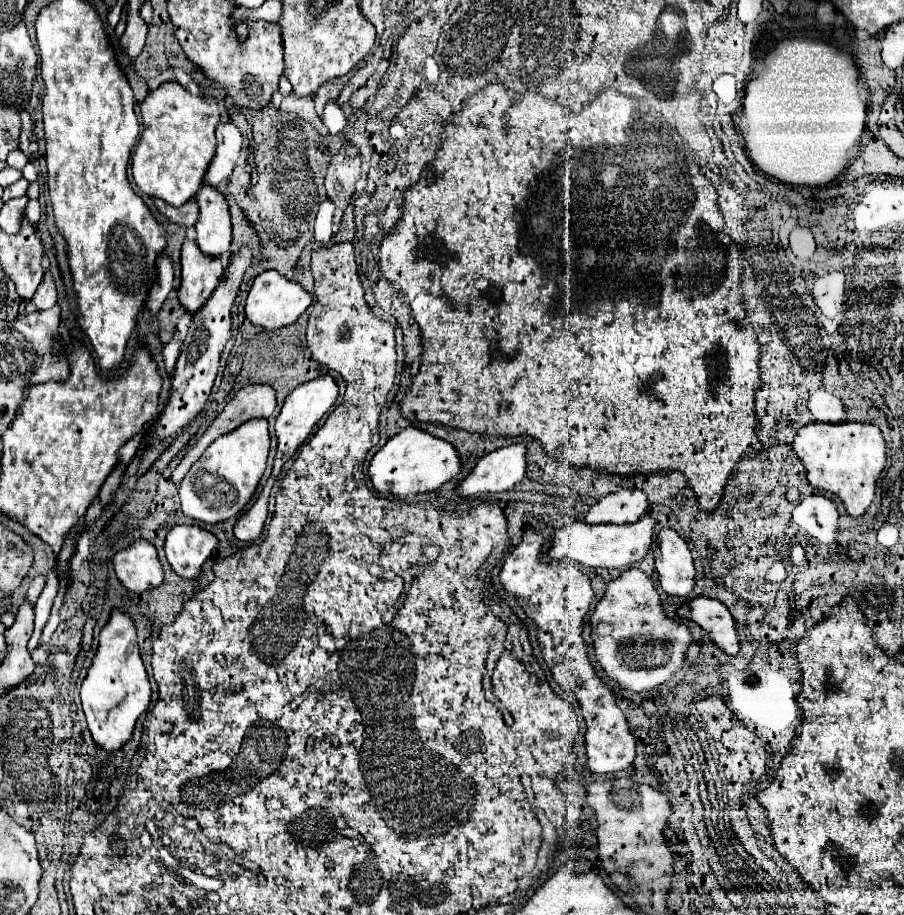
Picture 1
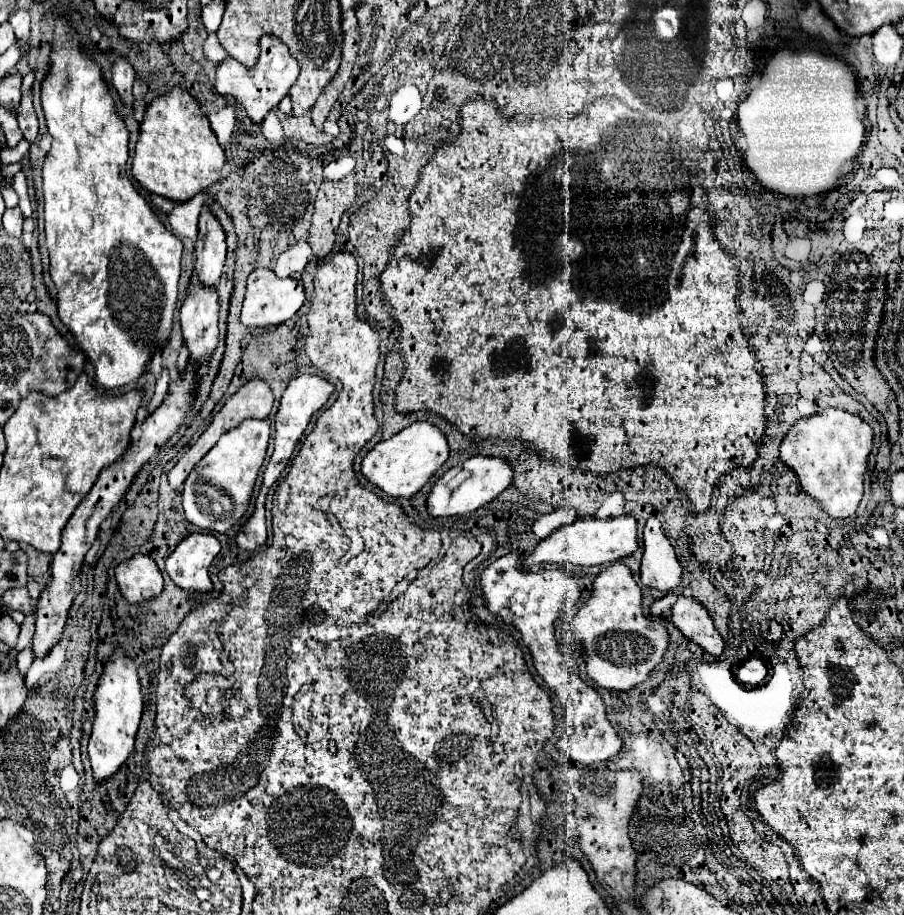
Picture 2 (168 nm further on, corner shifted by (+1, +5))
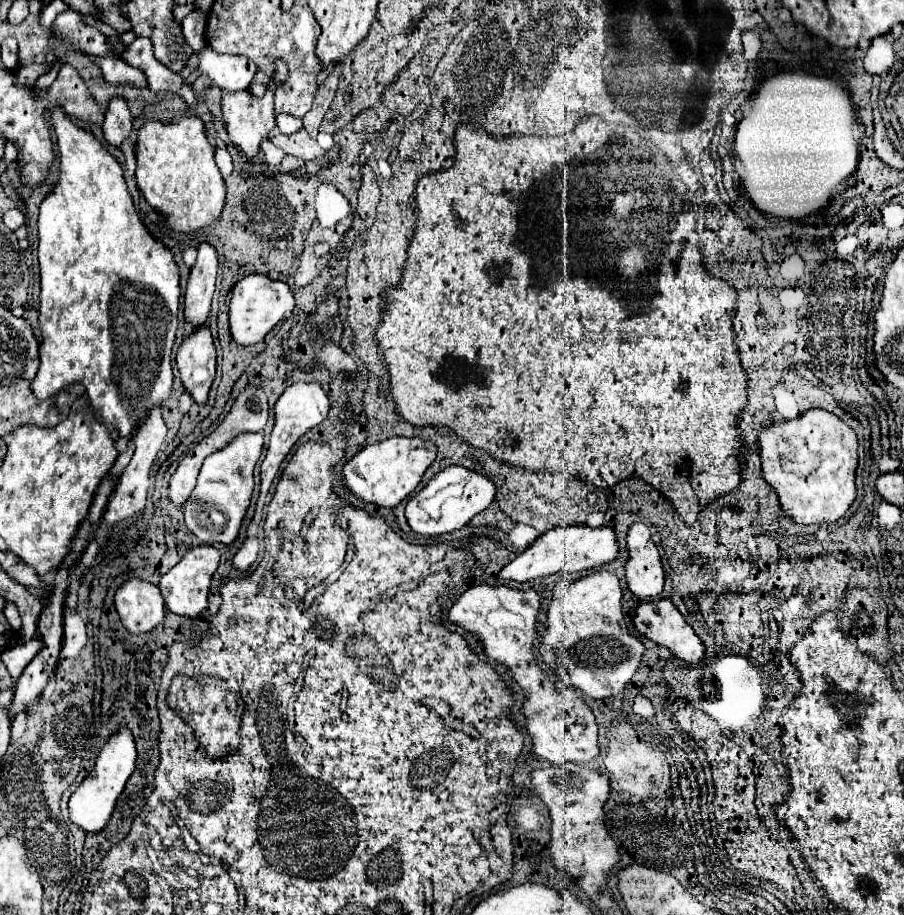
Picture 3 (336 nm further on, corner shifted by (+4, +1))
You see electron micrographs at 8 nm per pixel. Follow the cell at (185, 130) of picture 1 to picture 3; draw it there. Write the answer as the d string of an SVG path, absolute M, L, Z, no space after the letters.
M181 117L173 123L145 123L139 129L135 157L137 187L147 203L163 215L167 229L195 233L219 219L225 205L225 181L215 165L213 147L207 141L201 119Z

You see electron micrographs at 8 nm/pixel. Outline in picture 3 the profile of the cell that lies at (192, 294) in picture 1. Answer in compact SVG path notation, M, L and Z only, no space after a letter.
M203 327L203 331L191 331L179 345L175 361L185 391L197 405L205 405L215 379L215 345L209 329Z

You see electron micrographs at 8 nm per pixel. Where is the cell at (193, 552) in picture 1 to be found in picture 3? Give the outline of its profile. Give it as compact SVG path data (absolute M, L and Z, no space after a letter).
M199 545L195 549L191 549L167 575L161 577L159 583L159 591L165 599L165 605L171 613L181 615L181 617L189 617L189 619L197 619L207 611L207 597L209 597L209 585L211 585L211 577L219 567L219 551L211 545Z

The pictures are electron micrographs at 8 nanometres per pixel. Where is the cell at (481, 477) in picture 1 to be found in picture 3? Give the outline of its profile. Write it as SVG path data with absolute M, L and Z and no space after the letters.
M451 465L439 471L419 493L415 493L407 501L405 517L415 533L435 537L465 527L477 513L481 513L491 505L493 497L495 497L495 485L487 477L469 471L465 467Z

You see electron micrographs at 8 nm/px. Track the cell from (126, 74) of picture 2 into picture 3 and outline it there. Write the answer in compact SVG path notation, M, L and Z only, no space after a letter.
M113 97L103 123L103 137L109 145L121 147L121 143L129 137L129 131L131 131L131 115L127 103L121 97Z

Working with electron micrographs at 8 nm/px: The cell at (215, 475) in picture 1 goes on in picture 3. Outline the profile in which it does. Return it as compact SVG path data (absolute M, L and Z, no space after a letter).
M245 433L239 435L233 443L229 443L223 451L209 455L201 467L197 487L187 499L183 513L185 523L191 533L203 543L223 543L229 545L237 539L243 517L251 503L253 493L253 469L261 457L263 449L263 433Z

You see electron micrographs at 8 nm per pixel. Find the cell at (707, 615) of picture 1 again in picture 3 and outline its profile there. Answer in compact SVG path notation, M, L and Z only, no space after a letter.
M659 599L659 601L649 601L649 603L641 603L635 611L633 617L633 625L637 629L639 635L655 641L657 645L669 649L669 653L677 659L681 659L683 663L699 663L705 655L705 645L701 643L701 639L695 635L695 631L685 623L683 615L677 611L677 607L669 601L669 599Z

